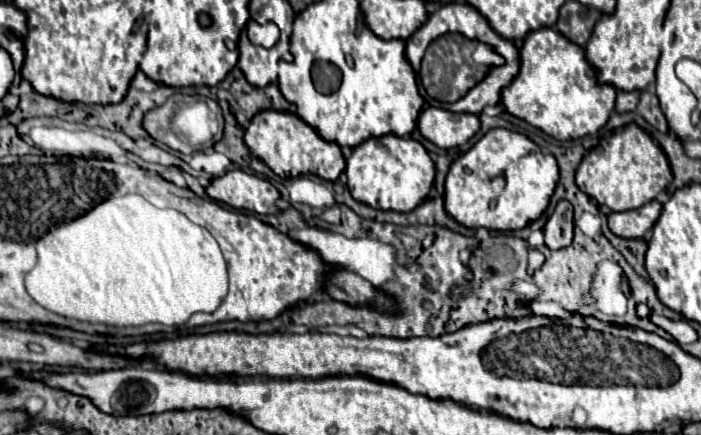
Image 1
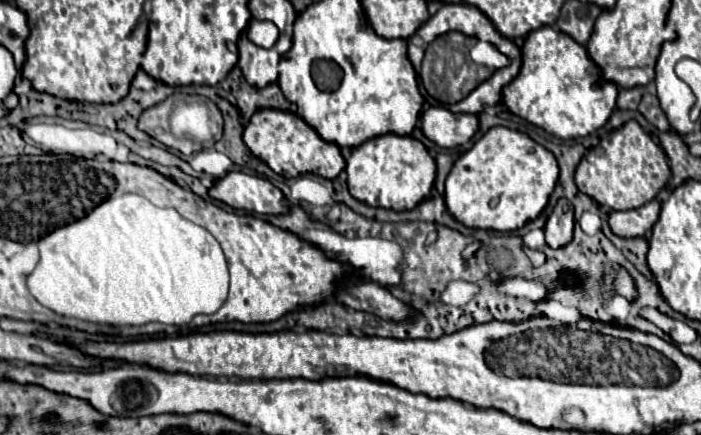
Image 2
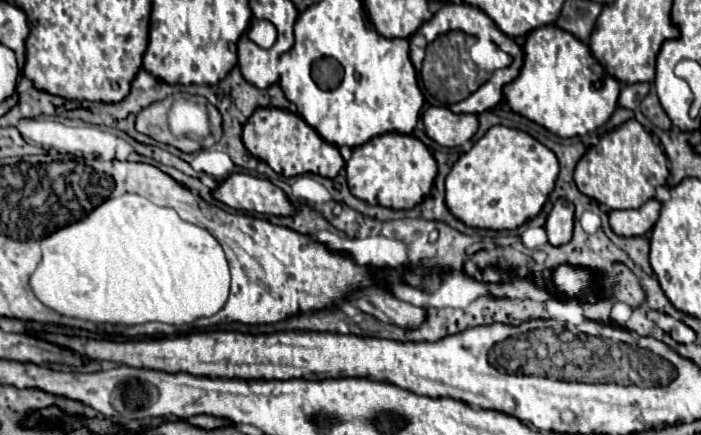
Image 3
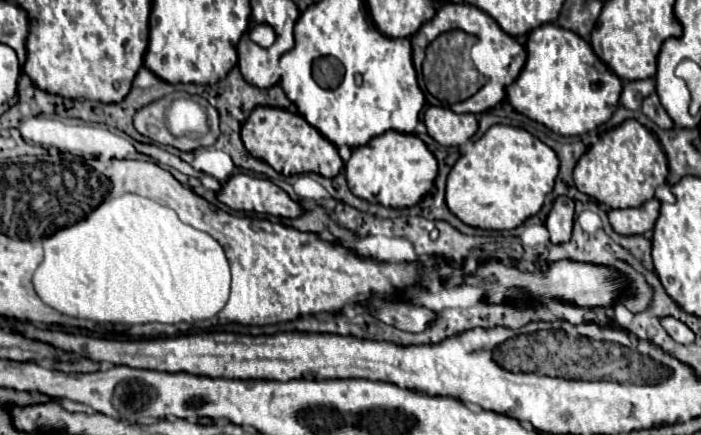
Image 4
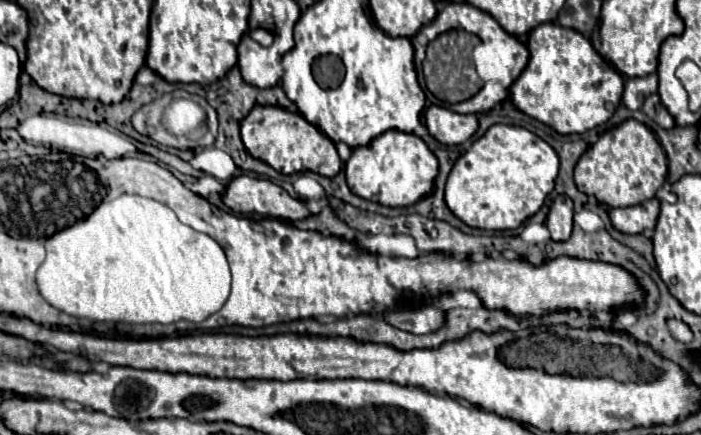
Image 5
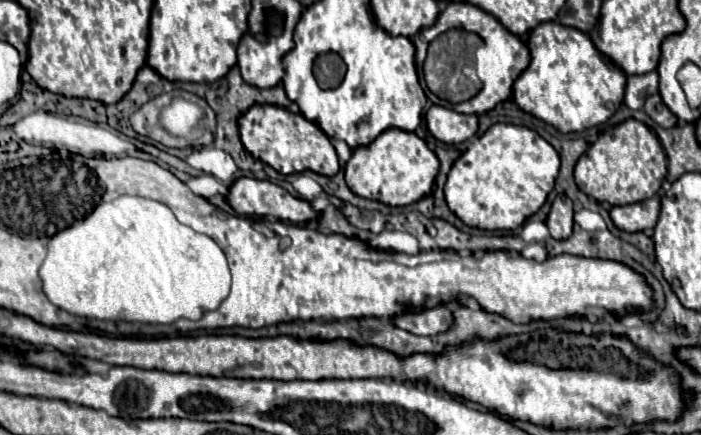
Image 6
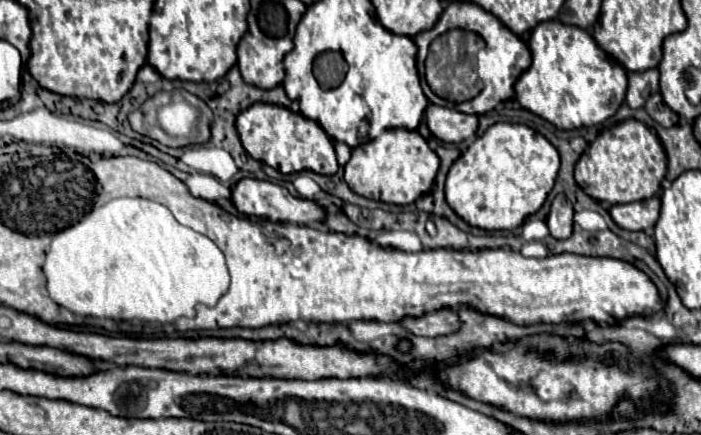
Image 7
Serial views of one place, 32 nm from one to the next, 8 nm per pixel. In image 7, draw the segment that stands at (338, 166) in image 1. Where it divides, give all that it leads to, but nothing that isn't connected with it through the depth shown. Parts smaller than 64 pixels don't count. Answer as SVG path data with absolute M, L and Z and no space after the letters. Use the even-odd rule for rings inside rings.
M252 104L246 112L236 116L236 128L244 150L260 162L280 170L282 174L312 170L316 174L332 176L338 170L334 146L322 126L302 114L296 114L276 104Z

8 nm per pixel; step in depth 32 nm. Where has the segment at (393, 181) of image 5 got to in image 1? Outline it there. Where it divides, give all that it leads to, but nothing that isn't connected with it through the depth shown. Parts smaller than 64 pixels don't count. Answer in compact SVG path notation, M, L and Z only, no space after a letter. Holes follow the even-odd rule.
M394 134L362 142L352 150L352 156L346 162L348 190L352 198L372 208L396 212L410 212L428 198L434 184L434 170L432 158L418 140Z

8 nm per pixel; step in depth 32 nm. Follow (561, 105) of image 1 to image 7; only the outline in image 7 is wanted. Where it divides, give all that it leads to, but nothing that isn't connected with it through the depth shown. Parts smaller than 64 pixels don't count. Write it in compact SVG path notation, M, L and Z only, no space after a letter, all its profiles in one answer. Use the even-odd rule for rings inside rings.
M546 20L532 30L528 46L532 50L532 64L514 86L516 98L526 110L546 118L562 130L574 130L608 120L624 102L628 80L626 68L622 68L622 64L618 64L610 54L606 54L584 28L574 28L570 24L562 24L560 20Z

